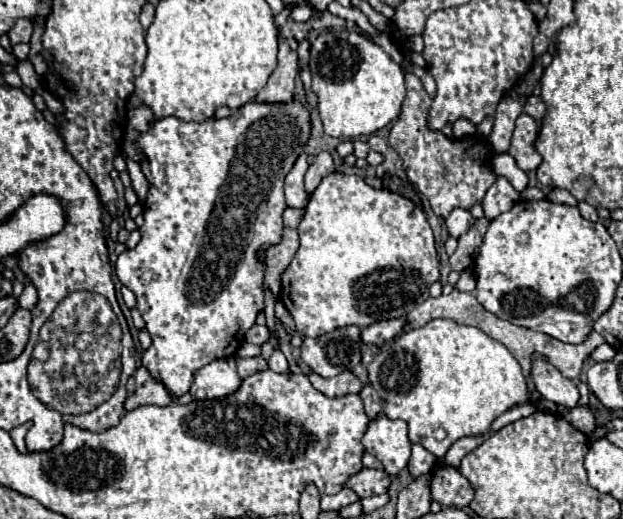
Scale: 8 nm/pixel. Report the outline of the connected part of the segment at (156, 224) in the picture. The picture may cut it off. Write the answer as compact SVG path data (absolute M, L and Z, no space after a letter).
M292 99L290 103L260 103L260 101L250 101L244 107L238 107L232 111L230 117L226 119L208 119L204 123L186 123L178 117L164 117L158 119L150 131L140 133L140 137L134 141L134 145L140 149L140 167L142 173L146 175L150 187L148 187L148 197L146 197L146 209L144 209L144 225L140 227L140 243L134 249L128 249L126 253L118 255L116 261L116 275L118 279L130 289L134 291L138 305L136 309L140 311L142 319L146 321L146 329L152 337L152 347L148 351L144 351L142 355L142 367L150 371L150 375L160 381L172 397L182 397L184 393L188 393L194 373L204 367L206 363L220 359L220 357L234 357L236 351L240 349L240 345L244 343L244 333L256 323L256 317L260 311L264 311L264 291L262 291L262 279L264 279L264 265L256 259L256 253L272 243L280 241L280 231L284 227L282 223L282 215L286 211L286 201L284 201L284 179L290 173L290 169L294 167L298 155L302 153L302 149L306 147L308 139L310 139L310 111L298 101Z

